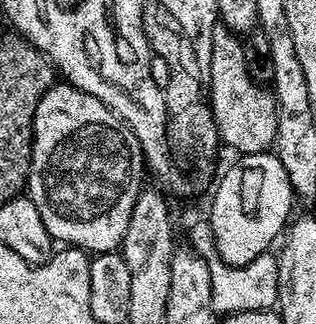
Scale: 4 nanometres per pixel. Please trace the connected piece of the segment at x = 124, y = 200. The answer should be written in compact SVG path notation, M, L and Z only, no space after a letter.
M57 82L52 85L50 90L46 90L46 94L38 102L32 123L32 161L28 171L26 195L28 199L34 202L34 206L38 206L38 214L42 214L42 226L46 226L46 230L52 235L53 241L60 243L61 240L61 245L82 248L89 254L117 251L124 243L126 226L130 226L130 218L140 189L145 187L144 172L146 176L144 151L140 149L138 138L128 128L127 124L119 116L115 116L104 103L67 82Z

